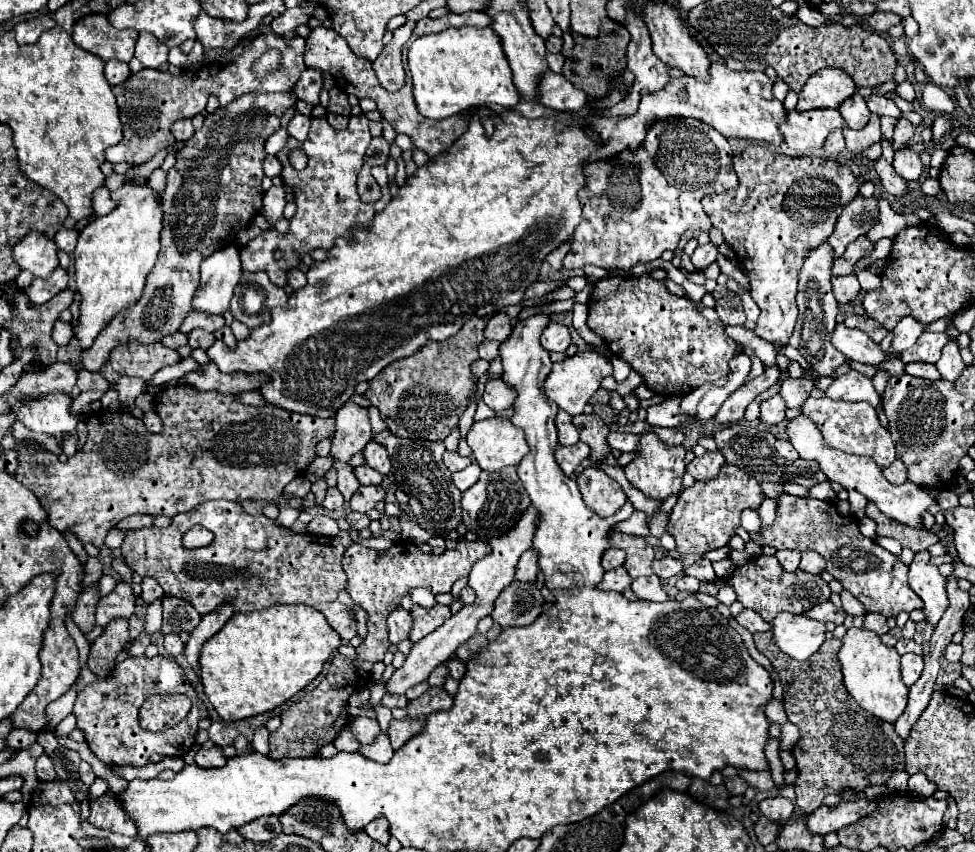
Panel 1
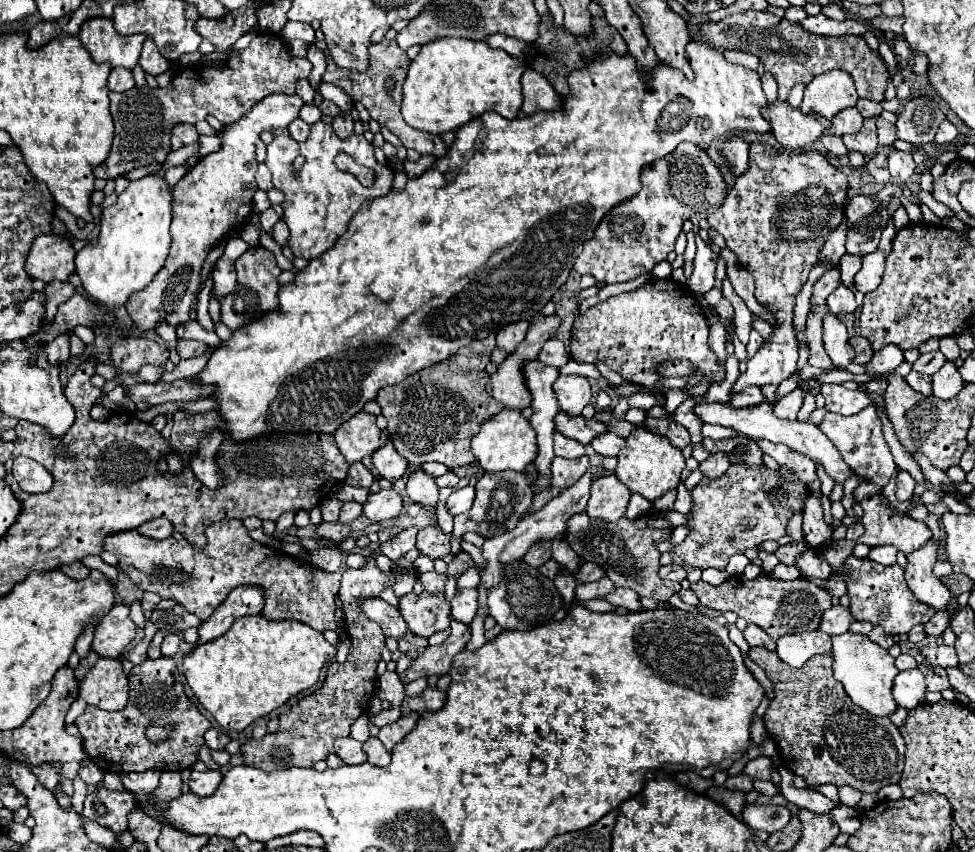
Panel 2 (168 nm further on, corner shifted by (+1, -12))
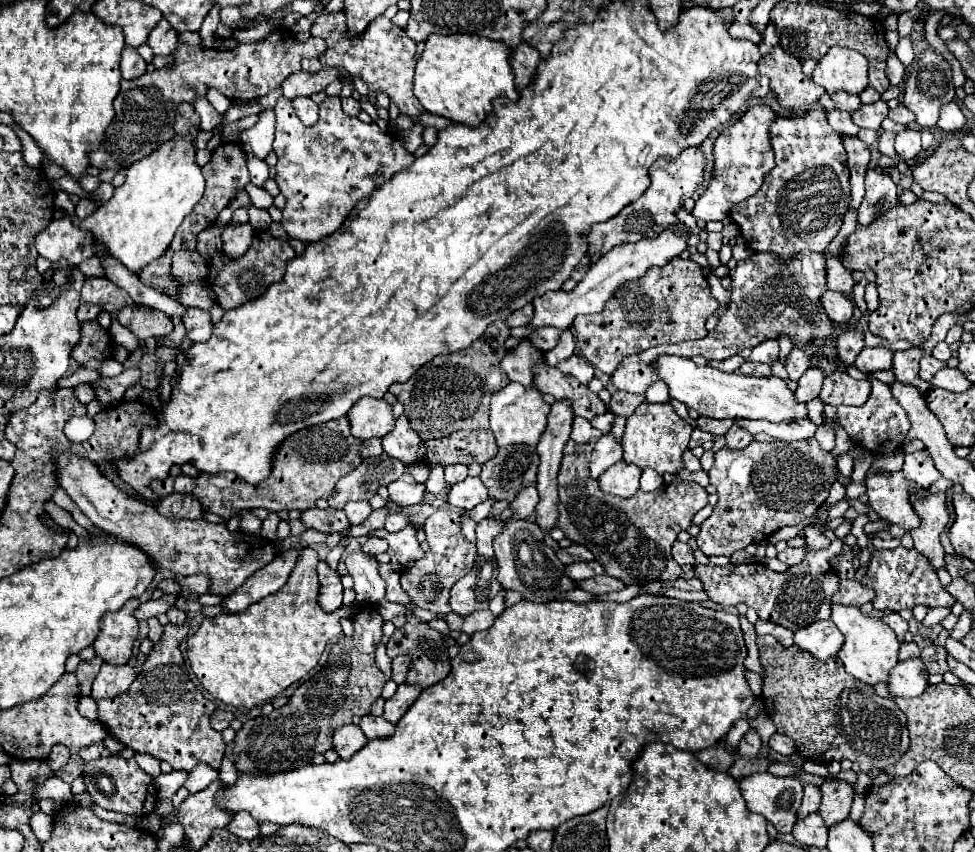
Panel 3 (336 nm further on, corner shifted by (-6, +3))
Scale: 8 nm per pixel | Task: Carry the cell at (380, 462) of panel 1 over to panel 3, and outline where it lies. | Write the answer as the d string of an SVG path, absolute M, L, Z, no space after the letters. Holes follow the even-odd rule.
M402 415L396 419L396 427L392 433L388 433L384 439L384 451L400 461L404 461L406 465L416 463L416 453L418 447L422 443L422 439L418 437L418 433L410 427L408 419Z

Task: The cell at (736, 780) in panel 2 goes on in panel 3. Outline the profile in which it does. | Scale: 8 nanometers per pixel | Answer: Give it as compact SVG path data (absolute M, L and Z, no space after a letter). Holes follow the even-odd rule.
M748 729L748 733L740 739L740 745L738 745L738 753L742 757L754 757L762 747L762 741L760 741L760 735L756 733L756 729Z

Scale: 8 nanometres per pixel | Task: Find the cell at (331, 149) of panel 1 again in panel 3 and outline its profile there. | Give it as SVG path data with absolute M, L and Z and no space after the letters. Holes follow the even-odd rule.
M286 97L278 99L274 113L276 113L274 153L278 155L276 183L288 201L286 207L282 209L282 227L290 237L300 239L302 243L314 243L334 233L350 215L356 201L368 197L376 187L386 183L394 173L410 167L416 159L412 153L404 149L404 145L394 133L380 131L374 121L362 123L358 117L346 115L340 107L340 97L326 97L320 103L320 119L312 127L302 125L298 115L294 113L292 101Z

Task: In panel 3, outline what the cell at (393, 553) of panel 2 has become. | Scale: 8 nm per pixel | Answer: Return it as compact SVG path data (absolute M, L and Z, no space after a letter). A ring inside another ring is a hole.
M370 537L364 545L362 545L362 551L368 553L368 555L380 555L388 549L388 543L386 539L378 539L378 537Z

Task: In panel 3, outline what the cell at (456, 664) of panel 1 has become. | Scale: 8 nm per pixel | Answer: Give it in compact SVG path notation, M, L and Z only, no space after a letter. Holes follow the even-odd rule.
M404 655L392 659L392 681L398 683L398 685L404 683L408 669L410 669L410 661L408 661Z

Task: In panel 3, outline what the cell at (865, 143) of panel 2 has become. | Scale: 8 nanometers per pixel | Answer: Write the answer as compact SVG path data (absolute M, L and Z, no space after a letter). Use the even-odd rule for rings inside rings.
M880 99L880 101L872 103L872 105L860 105L860 109L852 111L852 121L858 127L880 131L880 123L882 123L882 119L886 115L888 115L888 105Z

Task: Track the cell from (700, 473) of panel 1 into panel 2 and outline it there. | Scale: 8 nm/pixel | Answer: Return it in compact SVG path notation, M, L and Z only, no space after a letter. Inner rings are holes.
M717 452L717 454L711 454L705 462L699 464L699 470L703 474L703 478L719 478L721 474L725 474L725 470L729 468L729 460L723 452Z

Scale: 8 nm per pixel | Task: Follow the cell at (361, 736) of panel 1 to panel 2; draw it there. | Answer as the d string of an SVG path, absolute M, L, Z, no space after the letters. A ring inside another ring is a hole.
M351 736L335 740L335 754L345 764L363 764L363 762L367 762L367 754L363 752L363 744L353 740Z

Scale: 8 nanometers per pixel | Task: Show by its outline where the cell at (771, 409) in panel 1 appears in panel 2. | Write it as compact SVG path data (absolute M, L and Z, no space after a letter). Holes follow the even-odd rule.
M795 388L791 394L787 394L785 398L781 398L781 400L773 406L773 414L775 414L777 418L795 420L801 404L803 404L803 390L801 390L801 388Z

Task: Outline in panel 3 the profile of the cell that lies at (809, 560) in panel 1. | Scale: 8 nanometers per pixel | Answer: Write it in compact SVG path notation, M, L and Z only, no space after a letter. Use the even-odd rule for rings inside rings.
M812 525L804 529L804 537L808 543L808 549L826 549L830 545L830 539L820 531L820 525Z

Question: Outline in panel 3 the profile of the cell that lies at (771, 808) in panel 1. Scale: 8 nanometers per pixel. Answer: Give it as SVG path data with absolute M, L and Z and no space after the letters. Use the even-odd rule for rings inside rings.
M756 773L750 777L740 779L740 789L742 789L742 797L748 805L748 809L752 813L760 813L766 817L768 823L772 823L780 833L790 833L794 823L796 823L796 815L802 803L802 781L798 777L776 777L772 773Z

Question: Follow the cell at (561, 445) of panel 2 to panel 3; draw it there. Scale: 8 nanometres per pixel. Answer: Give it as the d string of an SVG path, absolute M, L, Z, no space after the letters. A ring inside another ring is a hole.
M574 417L574 425L572 425L572 435L570 437L576 443L588 443L588 441L592 441L592 435L594 435L594 431L592 431L590 423L586 419L582 419L582 417Z

